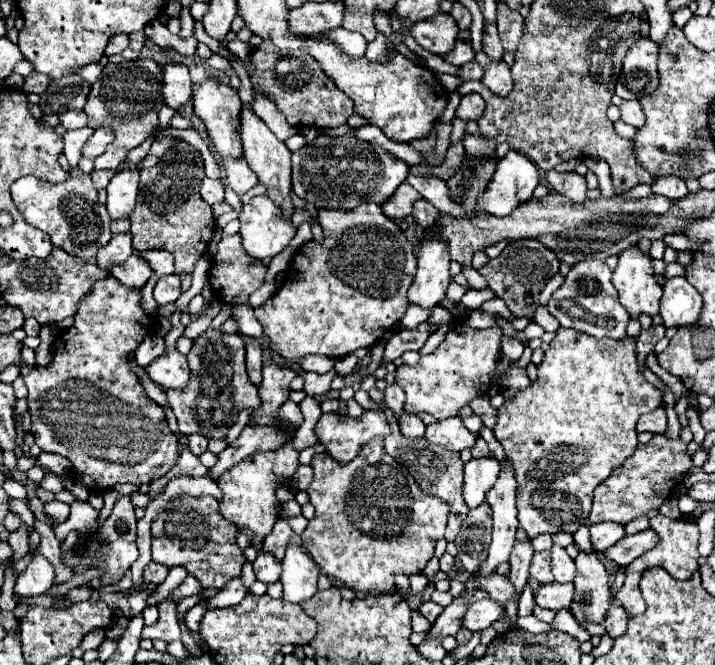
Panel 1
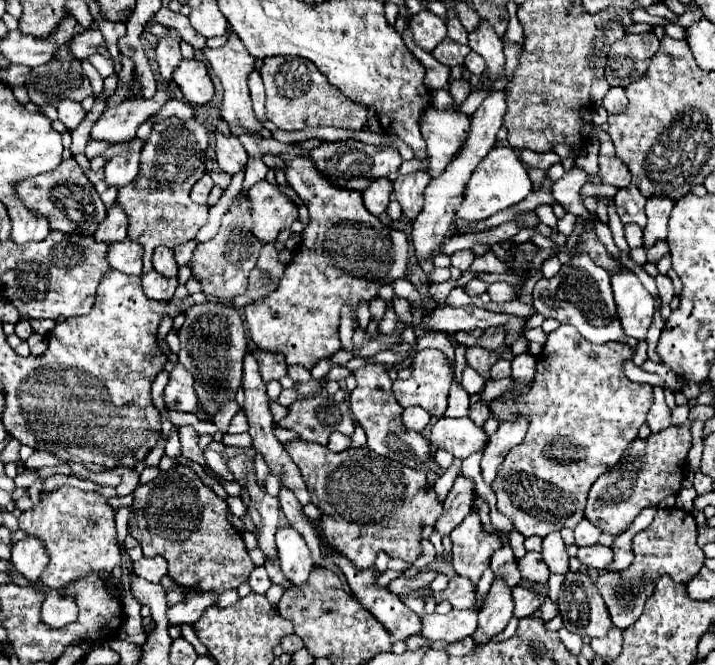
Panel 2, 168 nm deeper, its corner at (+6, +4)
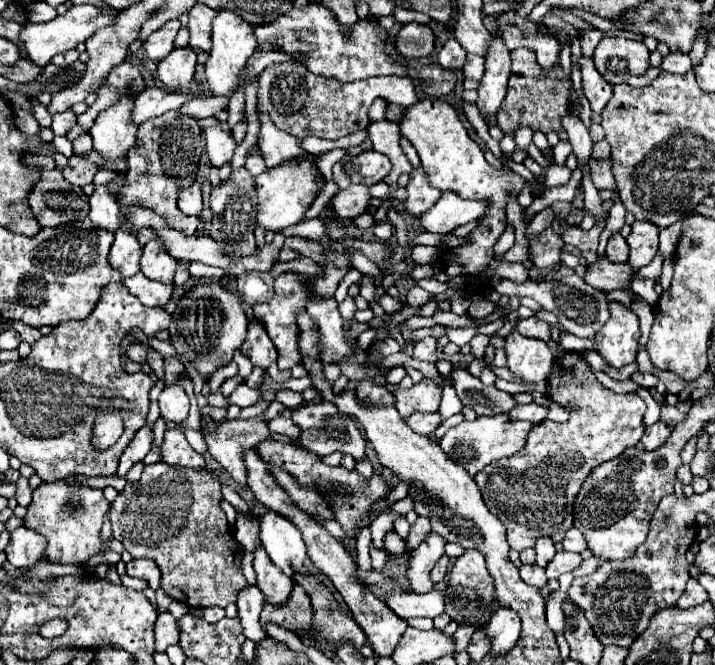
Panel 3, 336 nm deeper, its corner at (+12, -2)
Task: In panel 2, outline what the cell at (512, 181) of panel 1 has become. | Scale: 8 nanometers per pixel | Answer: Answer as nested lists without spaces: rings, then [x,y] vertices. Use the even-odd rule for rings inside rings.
[[[494,147],[482,159],[482,163],[474,169],[474,173],[466,185],[466,191],[464,191],[462,207],[458,207],[456,219],[464,219],[464,221],[486,219],[510,205],[520,203],[530,191],[532,191],[532,181],[528,177],[524,163],[520,161],[518,153],[510,147]]]

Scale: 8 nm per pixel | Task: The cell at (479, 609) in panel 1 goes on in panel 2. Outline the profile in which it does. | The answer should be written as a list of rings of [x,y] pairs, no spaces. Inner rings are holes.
[[[452,609],[448,615],[432,613],[428,617],[422,617],[420,635],[426,637],[428,641],[456,643],[472,635],[476,631],[476,625],[478,625],[478,611]]]

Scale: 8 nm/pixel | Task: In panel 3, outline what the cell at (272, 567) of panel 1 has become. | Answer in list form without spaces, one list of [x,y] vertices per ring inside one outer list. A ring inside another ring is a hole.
[[[248,585],[238,593],[238,615],[244,625],[244,633],[255,643],[266,637],[263,627],[260,627],[260,614],[265,603],[264,594],[256,585]]]

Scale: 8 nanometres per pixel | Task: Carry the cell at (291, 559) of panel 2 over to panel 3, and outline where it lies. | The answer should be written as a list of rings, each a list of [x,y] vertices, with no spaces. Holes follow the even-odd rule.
[[[268,511],[260,519],[260,543],[264,545],[272,563],[288,577],[294,577],[308,559],[300,531],[278,513]]]

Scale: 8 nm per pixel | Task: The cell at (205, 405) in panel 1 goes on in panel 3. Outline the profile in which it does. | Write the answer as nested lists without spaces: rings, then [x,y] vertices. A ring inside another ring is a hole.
[[[206,281],[202,285],[196,285],[186,293],[190,297],[182,297],[178,309],[172,313],[172,325],[170,325],[170,339],[176,347],[176,353],[188,359],[200,375],[210,381],[210,375],[232,361],[234,351],[240,349],[246,337],[248,319],[242,309],[240,297],[226,291],[218,281]]]

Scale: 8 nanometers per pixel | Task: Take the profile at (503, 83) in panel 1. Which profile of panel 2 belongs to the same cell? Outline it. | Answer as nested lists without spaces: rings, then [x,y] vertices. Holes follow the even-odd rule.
[[[480,19],[478,27],[474,29],[474,33],[468,35],[468,39],[470,39],[472,51],[476,51],[476,53],[480,53],[484,57],[490,79],[496,81],[500,77],[502,67],[504,67],[502,39],[496,35],[494,27],[490,27],[490,23],[486,23],[486,19]]]

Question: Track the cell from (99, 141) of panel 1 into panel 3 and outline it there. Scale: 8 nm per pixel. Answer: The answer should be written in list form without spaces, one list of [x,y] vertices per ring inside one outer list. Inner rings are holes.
[[[148,87],[144,93],[140,93],[134,101],[132,119],[136,125],[144,123],[146,119],[158,117],[166,111],[178,109],[182,103],[194,99],[192,93],[180,93],[180,91],[166,91],[158,87]]]

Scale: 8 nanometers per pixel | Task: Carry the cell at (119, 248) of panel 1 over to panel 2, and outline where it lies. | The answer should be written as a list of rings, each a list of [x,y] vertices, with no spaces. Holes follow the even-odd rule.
[[[114,203],[108,211],[106,211],[106,219],[98,225],[94,237],[96,241],[104,241],[104,243],[116,243],[116,241],[124,241],[126,239],[126,213],[122,211],[122,207],[118,207],[118,203]]]

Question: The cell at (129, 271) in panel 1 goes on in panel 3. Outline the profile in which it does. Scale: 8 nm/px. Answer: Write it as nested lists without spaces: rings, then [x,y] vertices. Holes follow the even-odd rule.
[[[118,229],[108,261],[114,269],[122,273],[122,277],[132,277],[140,271],[140,253],[142,247],[136,241],[136,235],[128,229]]]

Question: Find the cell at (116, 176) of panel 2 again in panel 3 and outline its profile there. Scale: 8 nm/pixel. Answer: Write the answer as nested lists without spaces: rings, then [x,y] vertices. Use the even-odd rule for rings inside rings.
[[[124,97],[102,111],[90,129],[94,149],[102,155],[106,165],[128,157],[128,151],[136,145],[136,125],[132,125],[132,117],[128,117],[132,111],[132,99],[134,97]]]

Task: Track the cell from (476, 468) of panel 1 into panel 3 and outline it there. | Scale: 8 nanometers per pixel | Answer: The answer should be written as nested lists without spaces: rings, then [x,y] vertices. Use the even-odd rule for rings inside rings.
[[[430,531],[428,537],[422,541],[422,545],[412,553],[410,567],[408,567],[410,591],[428,593],[434,587],[428,575],[430,575],[430,569],[436,565],[436,561],[444,555],[444,545],[446,545],[446,539]]]

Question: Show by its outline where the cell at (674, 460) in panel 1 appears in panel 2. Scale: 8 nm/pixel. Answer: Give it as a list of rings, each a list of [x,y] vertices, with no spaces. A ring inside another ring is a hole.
[[[690,421],[680,427],[668,427],[658,435],[652,433],[648,439],[632,441],[630,447],[622,453],[622,459],[590,487],[586,519],[590,519],[604,533],[624,533],[644,507],[656,507],[664,497],[674,495],[682,489],[686,473],[686,455],[690,447]]]

